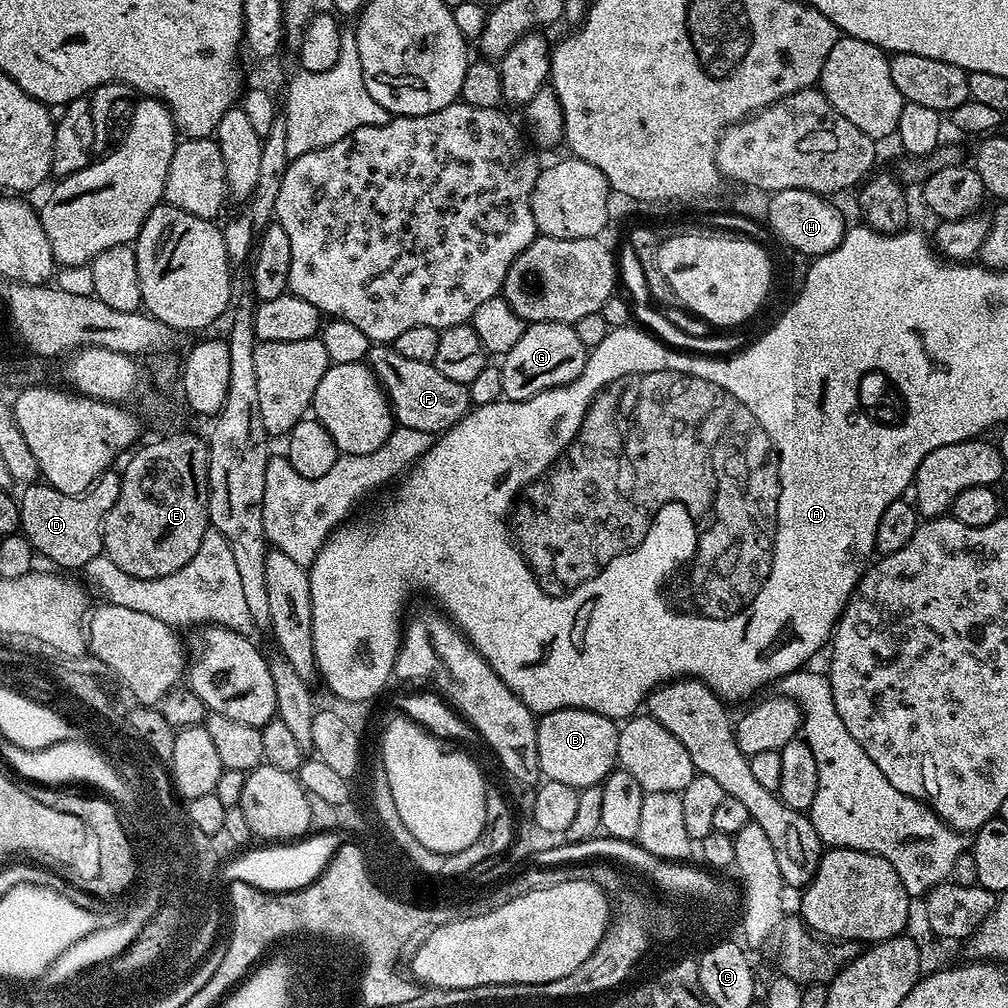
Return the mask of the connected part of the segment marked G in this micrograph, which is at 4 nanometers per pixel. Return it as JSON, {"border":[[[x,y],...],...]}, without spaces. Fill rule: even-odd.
{"border":[[[558,322],[528,324],[522,338],[499,361],[503,399],[528,400],[534,394],[574,382],[588,361],[590,349],[582,346],[575,327]]]}

